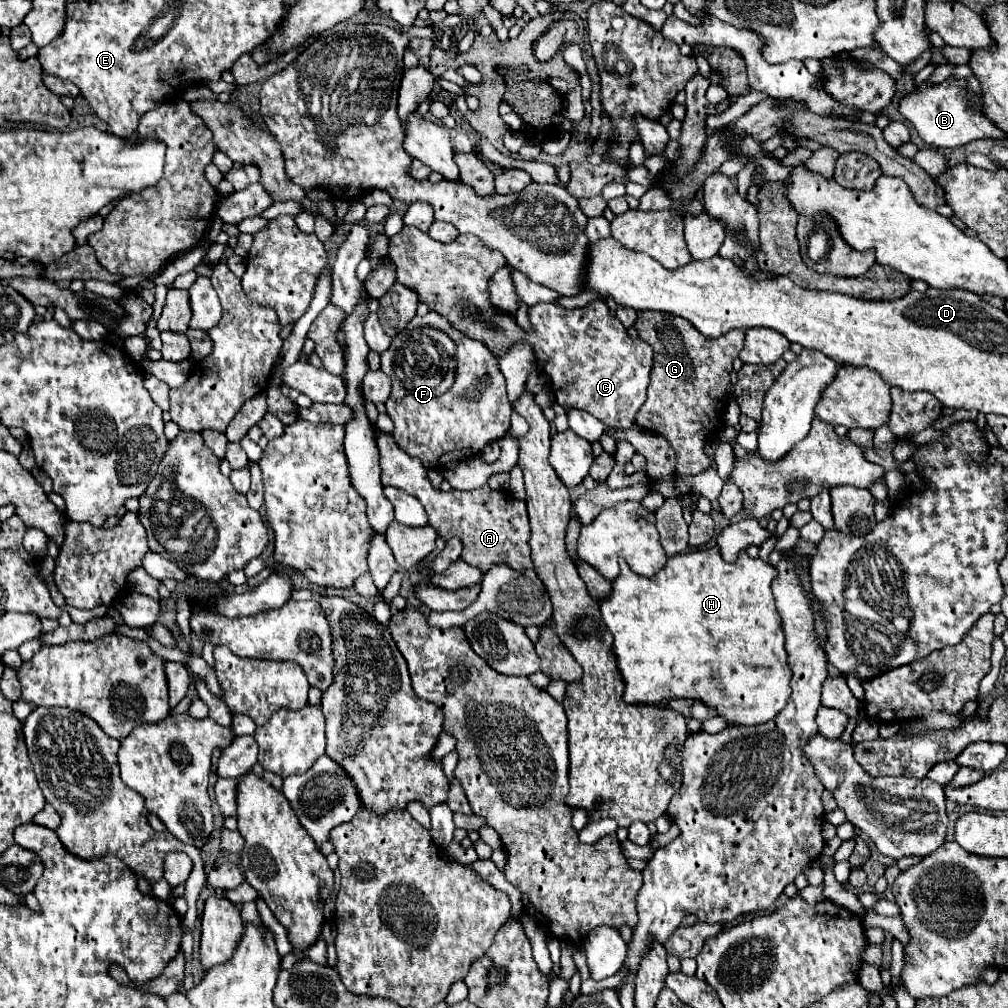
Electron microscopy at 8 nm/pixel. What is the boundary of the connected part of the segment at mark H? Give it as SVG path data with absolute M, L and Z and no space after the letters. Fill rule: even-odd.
M712 547L712 549L702 549L702 551L684 551L684 553L678 553L678 555L670 557L666 567L660 569L652 579L632 573L624 561L622 561L620 569L622 569L620 575L612 583L614 585L614 593L606 601L600 601L600 613L602 613L602 623L614 635L614 653L618 657L618 667L620 667L622 679L626 683L624 701L630 701L630 703L638 703L638 701L654 703L654 701L658 701L660 703L660 701L672 699L672 697L702 699L706 705L716 707L718 713L728 723L740 723L740 725L760 725L760 723L766 723L766 721L776 717L776 713L790 699L792 669L788 665L788 653L786 653L786 647L784 647L782 617L780 617L780 613L776 609L776 599L772 595L772 581L778 577L778 571L774 569L774 565L762 561L760 557L752 559L746 551L740 551L738 559L734 563L728 563L728 561L722 559L720 549Z

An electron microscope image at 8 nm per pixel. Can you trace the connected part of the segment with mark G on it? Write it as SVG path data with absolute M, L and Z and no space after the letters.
M640 313L636 321L636 331L642 341L646 341L654 349L654 365L650 369L650 385L646 403L636 413L636 425L644 431L662 435L676 453L676 475L700 475L716 467L716 463L706 455L704 447L710 437L718 437L724 429L724 409L728 405L728 389L730 389L730 371L732 361L740 355L744 345L744 331L732 331L732 335L722 335L718 339L702 337L690 323L680 317L670 317L666 313Z

